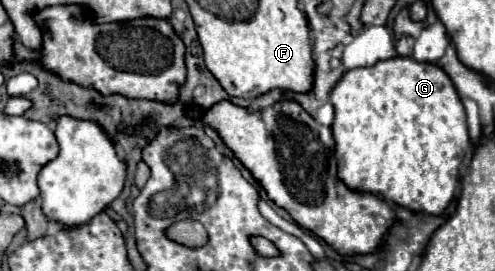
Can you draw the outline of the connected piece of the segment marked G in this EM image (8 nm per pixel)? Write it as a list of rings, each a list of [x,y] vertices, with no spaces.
[[[390,58],[370,68],[348,70],[330,92],[334,106],[332,134],[336,140],[338,178],[354,192],[368,192],[396,202],[412,212],[440,216],[454,198],[460,166],[470,150],[464,106],[448,74],[436,64],[420,64],[412,58]]]

